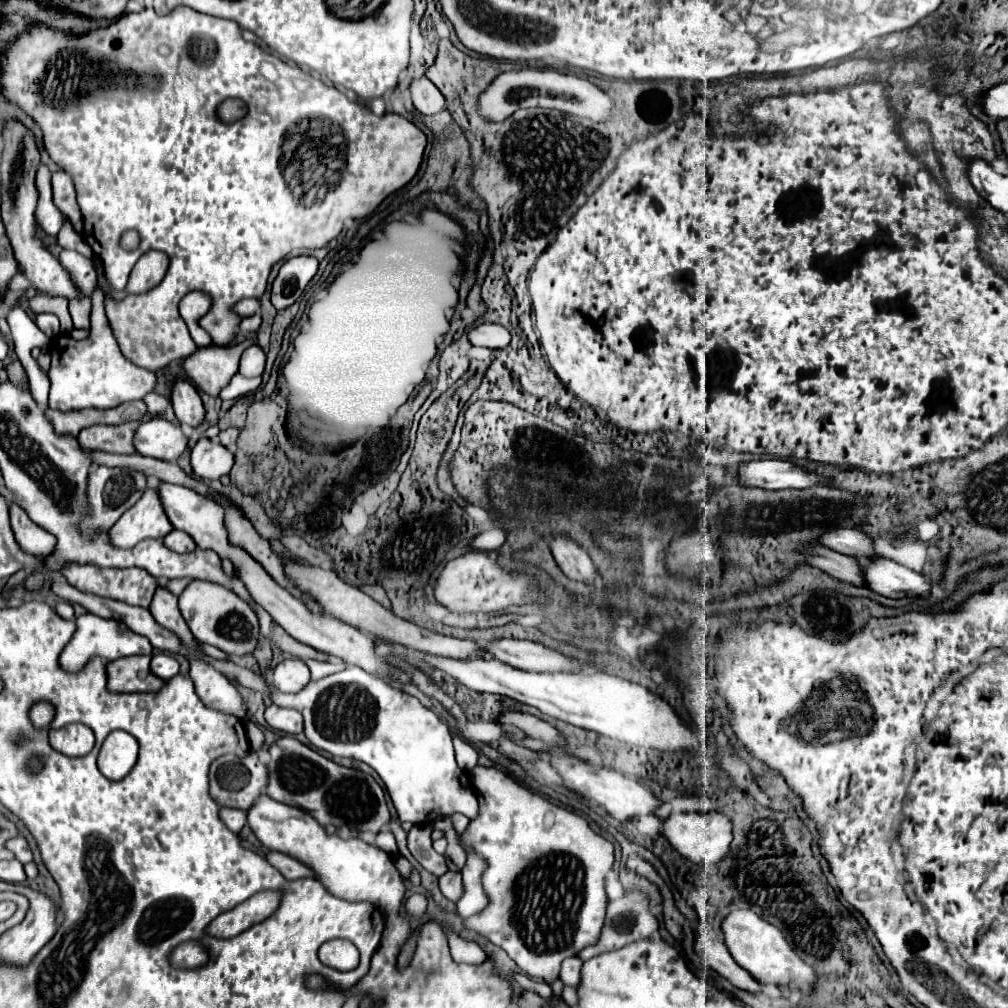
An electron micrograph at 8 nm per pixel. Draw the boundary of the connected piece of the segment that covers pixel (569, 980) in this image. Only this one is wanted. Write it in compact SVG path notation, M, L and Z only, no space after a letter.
M571 956L571 958L565 958L563 964L561 964L561 972L559 972L559 978L563 984L569 984L573 988L577 988L577 980L579 980L579 970L581 970L581 960L577 956Z

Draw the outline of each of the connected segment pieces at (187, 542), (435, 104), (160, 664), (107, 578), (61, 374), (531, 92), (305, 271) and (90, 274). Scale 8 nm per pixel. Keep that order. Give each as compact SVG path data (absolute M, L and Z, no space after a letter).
M171 530L169 536L165 536L165 546L177 554L185 554L185 552L193 552L195 550L195 544L193 544L193 538L187 536L185 532L181 530Z
M425 76L419 78L419 80L413 80L413 84L411 84L411 96L413 96L415 108L421 114L425 114L425 116L433 116L433 114L437 114L437 112L441 112L445 108L443 94Z
M157 654L151 658L151 672L155 676L159 676L161 680L169 680L169 678L177 676L179 662L169 654Z
M67 568L63 576L79 592L119 600L141 608L149 608L151 598L157 590L157 580L141 568L125 568L125 570Z
M97 284L93 292L93 310L91 310L91 330L89 338L77 342L71 336L55 336L49 344L51 354L51 392L49 392L49 408L53 410L83 410L83 408L115 408L123 402L143 400L149 392L155 390L157 374L153 370L139 368L129 362L117 344L117 338L109 326L103 308L103 290Z
M537 68L499 74L489 84L489 88L485 92L481 92L477 110L479 110L479 116L487 122L503 122L519 108L533 108L533 106L563 110L567 114L575 114L575 116L589 118L595 122L615 120L615 104L613 104L611 96L605 94L601 88L597 88L595 84L591 84L585 78L561 74L555 70L537 70Z
M295 256L289 258L275 280L311 280L317 274L317 258L313 256Z
M61 250L59 260L61 260L61 264L65 264L65 268L69 268L69 272L73 272L73 280L77 280L77 284L81 284L81 292L85 292L85 296L91 296L95 282L97 282L97 272L95 272L93 260L85 258L83 254L79 254L75 250Z

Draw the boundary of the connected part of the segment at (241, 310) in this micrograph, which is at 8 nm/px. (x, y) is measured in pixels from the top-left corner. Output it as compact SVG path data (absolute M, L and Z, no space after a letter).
M239 300L233 308L233 312L239 316L239 318L245 318L245 316L253 316L255 312L259 310L259 300Z

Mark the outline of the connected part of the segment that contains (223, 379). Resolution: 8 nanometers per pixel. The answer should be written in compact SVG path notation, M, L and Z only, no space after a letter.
M237 344L205 346L185 358L183 368L195 386L203 388L203 392L211 396L217 396L217 392L225 388L225 384L229 384L233 374L239 370L239 358L241 354L237 354Z

